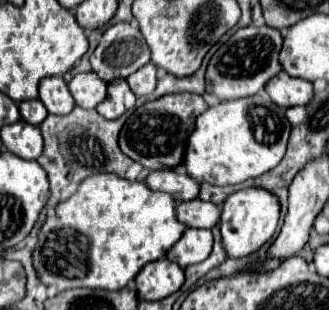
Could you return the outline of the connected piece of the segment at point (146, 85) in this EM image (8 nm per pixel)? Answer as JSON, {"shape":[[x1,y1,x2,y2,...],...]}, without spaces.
{"shape":[[147,63,145,67,141,67,141,69,135,71,133,75,129,75,127,83,129,83,131,91,133,91,135,95,149,95,149,93,153,93,153,89,155,89,155,85,157,85,155,73,157,73,157,67,155,67,153,63]]}

